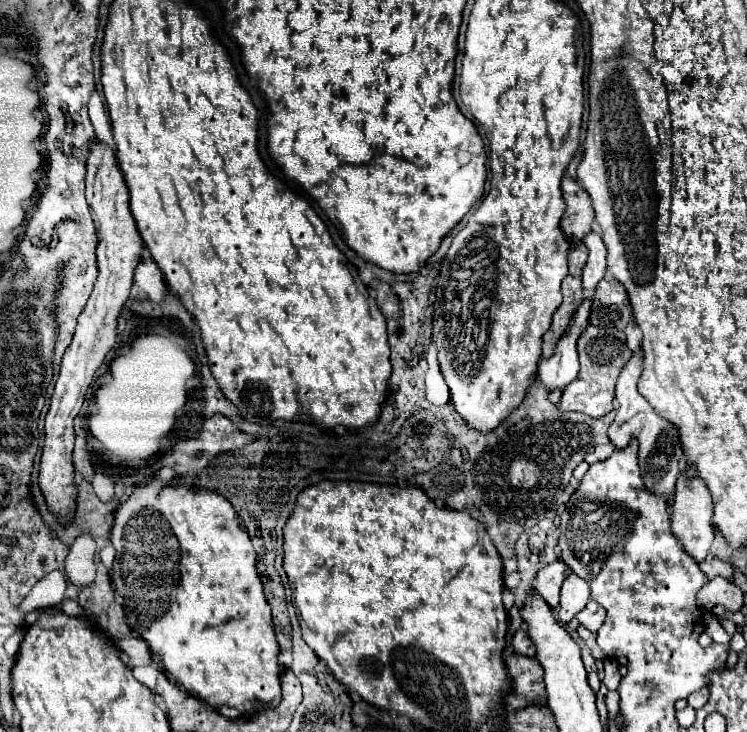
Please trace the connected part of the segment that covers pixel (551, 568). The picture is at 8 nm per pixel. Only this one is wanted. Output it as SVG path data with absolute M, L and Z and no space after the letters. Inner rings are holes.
M555 560L543 566L535 576L535 590L543 596L543 600L553 610L559 608L559 592L561 592L561 584L567 578L567 572L569 572L569 566L561 560Z

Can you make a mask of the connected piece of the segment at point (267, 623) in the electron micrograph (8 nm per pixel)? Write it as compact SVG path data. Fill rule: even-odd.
M151 482L147 486L135 488L133 494L129 496L127 502L123 502L115 514L115 524L111 530L111 542L117 550L115 562L113 562L113 582L117 594L123 598L123 610L129 620L129 626L149 644L149 648L159 654L163 660L165 672L181 684L191 696L199 698L201 702L207 702L211 708L221 708L221 706L233 706L233 708L251 708L251 702L259 702L257 706L261 708L271 708L281 702L281 666L277 662L279 656L279 642L275 638L273 630L273 620L271 620L271 610L263 594L263 584L255 568L255 550L251 546L251 540L241 528L241 520L229 500L217 492L207 492L207 490L187 490L187 488L163 488L161 482Z

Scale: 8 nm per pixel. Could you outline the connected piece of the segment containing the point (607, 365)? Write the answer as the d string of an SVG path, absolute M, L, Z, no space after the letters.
M587 326L583 334L577 340L577 352L579 352L579 376L563 390L559 410L575 410L583 412L587 416L605 416L613 410L613 398L615 398L615 384L619 378L621 368L629 358L633 356L627 348L625 334L617 328L599 328L599 326Z

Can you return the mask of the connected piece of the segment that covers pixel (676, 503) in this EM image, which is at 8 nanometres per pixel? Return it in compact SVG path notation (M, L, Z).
M681 472L681 478L677 480L677 494L673 500L673 514L671 514L671 532L681 544L681 548L693 556L697 562L703 562L705 556L709 554L711 542L713 542L713 526L711 526L711 516L713 516L713 502L709 498L709 490L705 490L705 484L693 478L689 482L685 478L685 472Z

